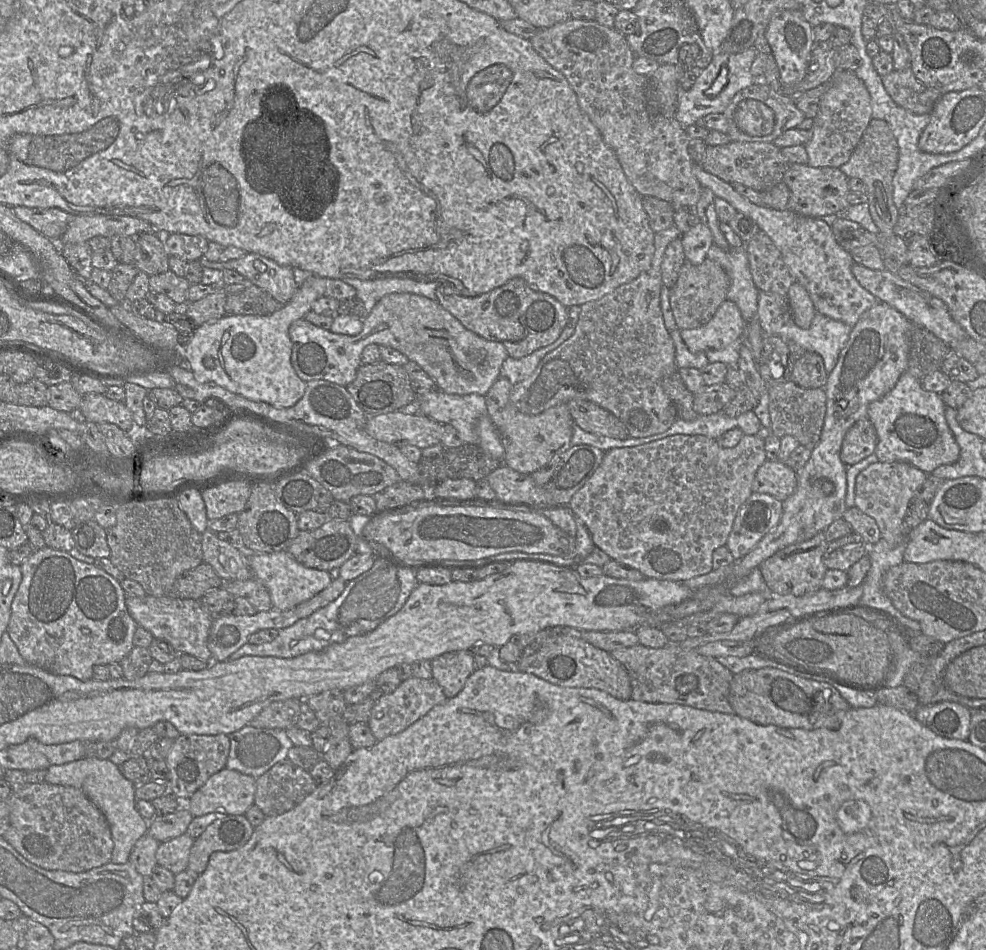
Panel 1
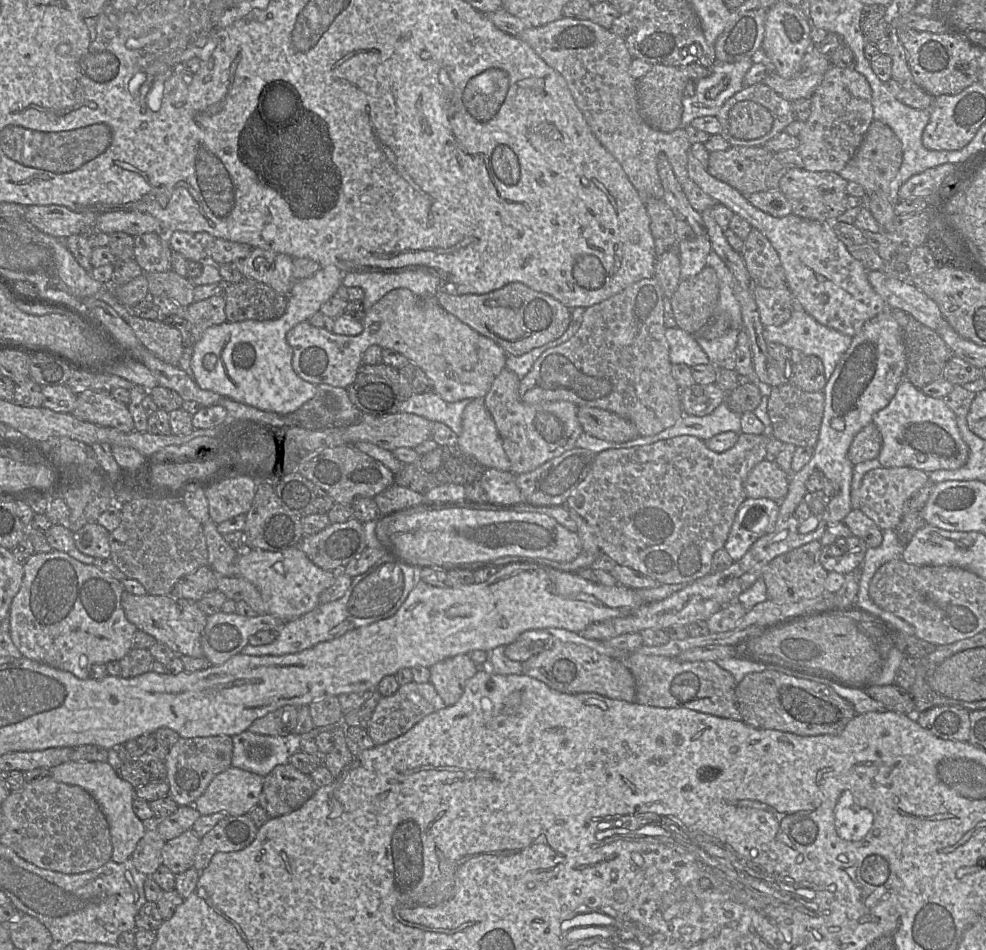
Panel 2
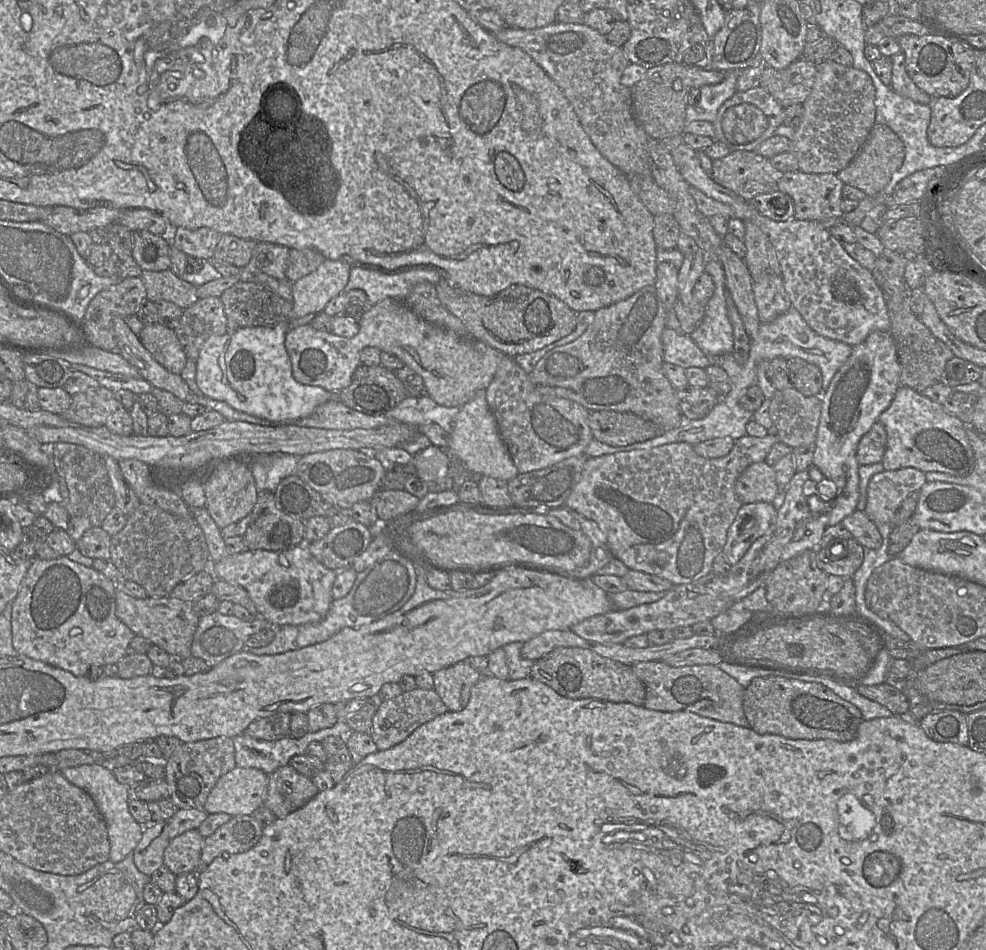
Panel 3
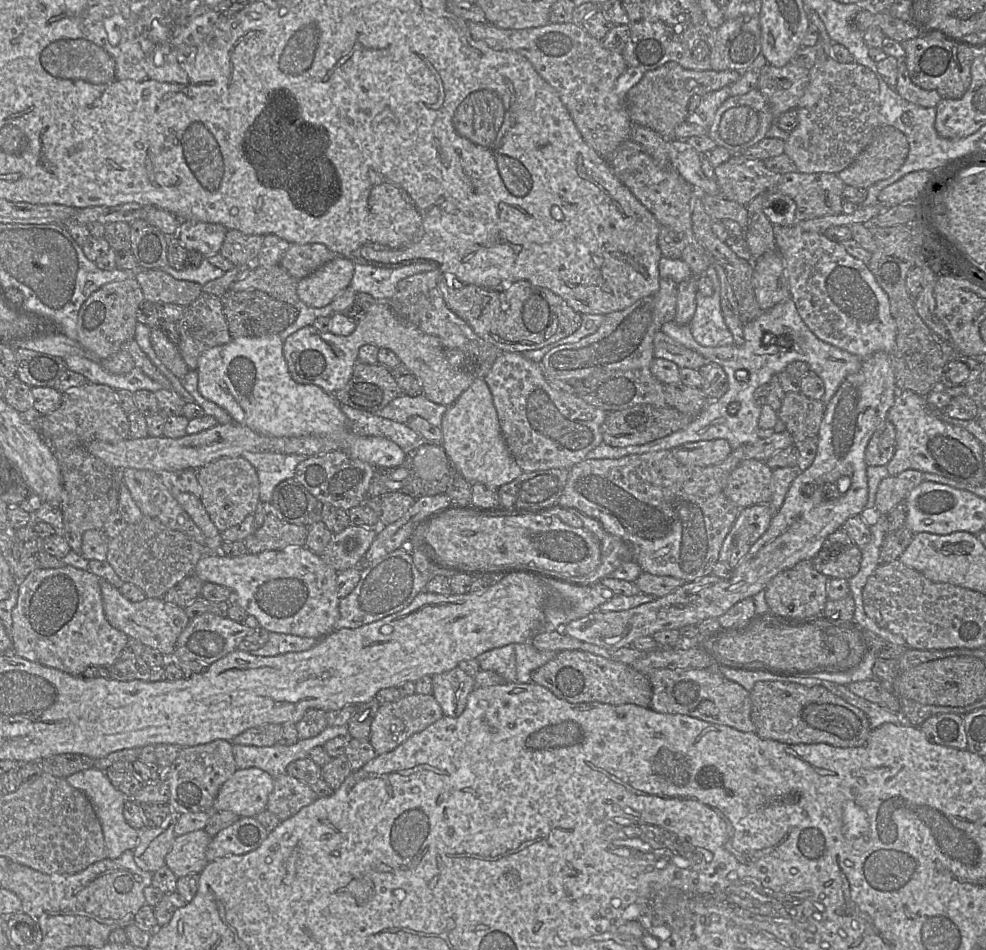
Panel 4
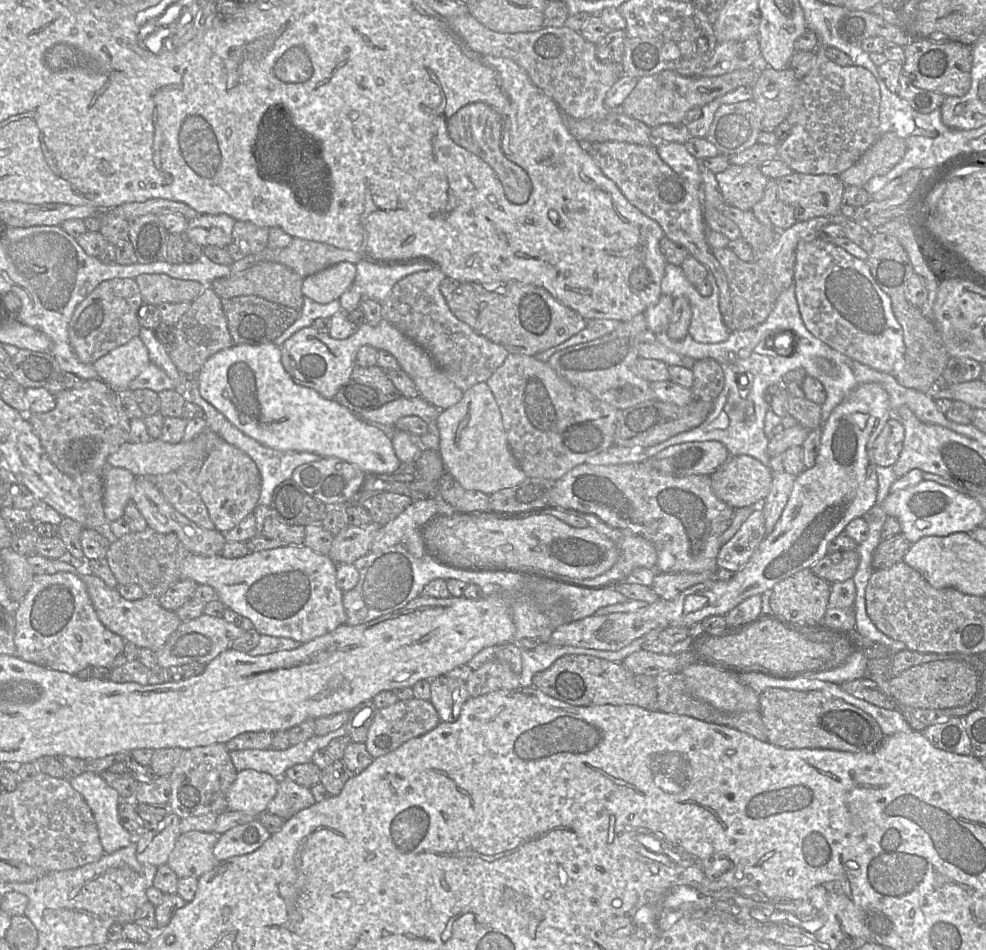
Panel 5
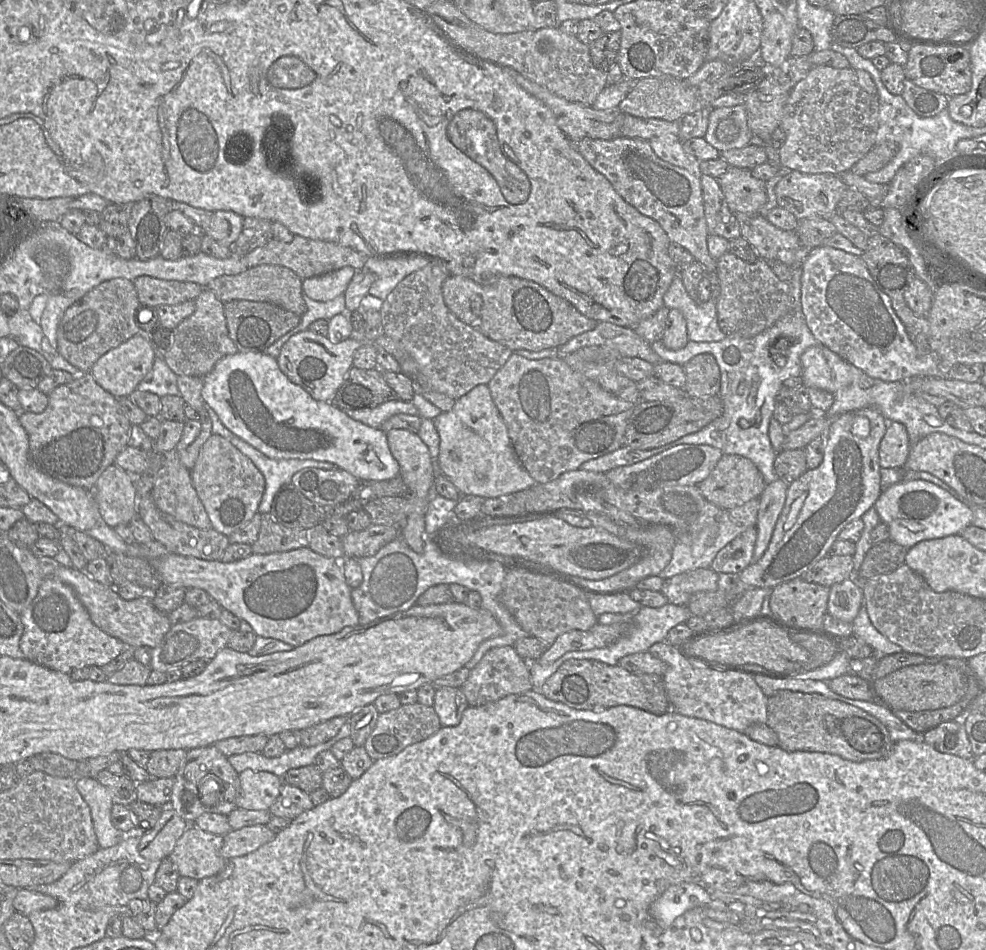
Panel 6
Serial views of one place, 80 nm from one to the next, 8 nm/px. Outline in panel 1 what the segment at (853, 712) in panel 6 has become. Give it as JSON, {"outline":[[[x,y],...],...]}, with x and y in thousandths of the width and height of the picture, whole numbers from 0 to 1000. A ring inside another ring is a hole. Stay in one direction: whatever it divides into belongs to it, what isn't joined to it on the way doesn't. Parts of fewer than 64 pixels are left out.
{"outline":[[[782,702],[744,709],[738,737],[745,752],[767,762],[816,768],[850,767],[863,745],[845,721]]]}

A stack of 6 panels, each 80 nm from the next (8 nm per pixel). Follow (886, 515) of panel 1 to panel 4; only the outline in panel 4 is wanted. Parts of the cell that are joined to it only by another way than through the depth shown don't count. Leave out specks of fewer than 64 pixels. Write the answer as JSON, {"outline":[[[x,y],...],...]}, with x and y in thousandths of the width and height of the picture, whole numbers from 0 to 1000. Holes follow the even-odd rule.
{"outline":[[[922,494],[909,501],[902,500],[897,503],[888,518],[887,536],[894,541],[901,542],[937,506],[936,499],[934,496]]]}

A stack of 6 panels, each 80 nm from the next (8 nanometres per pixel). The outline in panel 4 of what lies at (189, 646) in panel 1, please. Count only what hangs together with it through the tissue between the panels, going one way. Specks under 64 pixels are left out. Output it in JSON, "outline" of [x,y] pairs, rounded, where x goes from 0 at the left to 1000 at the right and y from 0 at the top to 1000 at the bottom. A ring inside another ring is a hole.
{"outline":[[[101,609],[100,615],[105,644],[111,657],[127,666],[131,672],[141,674],[147,680],[156,682],[167,692],[172,693],[176,687],[182,668],[193,654],[187,640],[171,636],[164,629],[148,628],[145,633],[134,634],[106,609]]]}

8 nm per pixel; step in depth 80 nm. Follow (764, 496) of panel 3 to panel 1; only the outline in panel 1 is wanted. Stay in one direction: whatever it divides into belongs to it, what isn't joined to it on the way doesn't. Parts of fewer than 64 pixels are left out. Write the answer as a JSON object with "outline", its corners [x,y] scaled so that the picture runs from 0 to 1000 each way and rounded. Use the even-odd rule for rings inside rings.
{"outline":[[[777,484],[768,495],[763,517],[797,526],[807,515],[808,497],[790,484]]]}

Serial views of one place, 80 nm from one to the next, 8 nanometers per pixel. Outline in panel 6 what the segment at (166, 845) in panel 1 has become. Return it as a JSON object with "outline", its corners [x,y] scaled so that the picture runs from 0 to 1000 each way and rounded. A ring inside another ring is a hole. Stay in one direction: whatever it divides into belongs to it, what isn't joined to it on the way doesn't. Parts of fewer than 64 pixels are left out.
{"outline":[[[192,869],[170,902],[183,922],[204,926],[224,918],[230,905],[223,900],[226,880]]]}

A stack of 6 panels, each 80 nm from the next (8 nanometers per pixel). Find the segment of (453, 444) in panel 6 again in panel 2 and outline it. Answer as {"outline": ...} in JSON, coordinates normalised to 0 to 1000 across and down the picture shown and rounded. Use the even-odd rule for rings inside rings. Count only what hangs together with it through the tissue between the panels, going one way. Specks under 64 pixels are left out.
{"outline":[[[482,419],[472,428],[463,472],[471,478],[479,480],[493,494],[518,496],[509,462],[492,427],[491,419]]]}

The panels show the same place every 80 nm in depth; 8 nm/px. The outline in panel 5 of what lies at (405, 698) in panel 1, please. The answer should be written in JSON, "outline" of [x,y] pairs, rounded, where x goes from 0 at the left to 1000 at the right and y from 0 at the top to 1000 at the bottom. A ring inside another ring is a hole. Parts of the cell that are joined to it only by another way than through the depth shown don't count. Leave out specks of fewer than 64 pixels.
{"outline":[[[418,735],[404,737],[399,742],[383,746],[373,768],[371,787],[378,799],[399,792],[413,780],[439,768],[447,760],[436,737]]]}

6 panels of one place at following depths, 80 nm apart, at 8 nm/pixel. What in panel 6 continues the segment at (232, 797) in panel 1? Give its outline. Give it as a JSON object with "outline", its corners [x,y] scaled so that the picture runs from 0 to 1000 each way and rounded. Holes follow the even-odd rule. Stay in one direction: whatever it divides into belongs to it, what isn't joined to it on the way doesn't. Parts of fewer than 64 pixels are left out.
{"outline":[[[249,809],[242,815],[242,835],[238,847],[249,853],[273,853],[286,826],[287,821],[275,813]]]}

